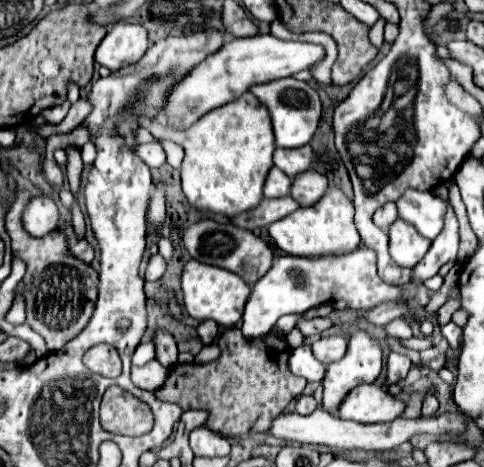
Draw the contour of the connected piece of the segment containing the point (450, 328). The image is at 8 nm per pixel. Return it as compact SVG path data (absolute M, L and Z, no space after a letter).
M448 322L448 324L442 328L442 336L448 340L450 348L456 350L456 348L458 348L458 342L460 342L460 336L462 336L462 330L460 330L454 322Z

